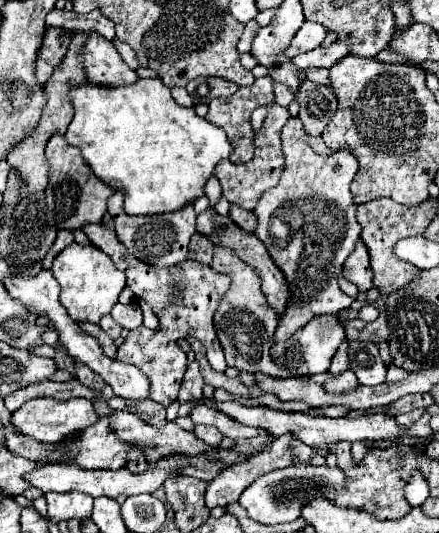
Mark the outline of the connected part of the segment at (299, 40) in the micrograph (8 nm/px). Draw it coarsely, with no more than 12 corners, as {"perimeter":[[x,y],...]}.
{"perimeter":[[304,23],[294,35],[288,55],[320,47],[326,29],[318,23]]}

